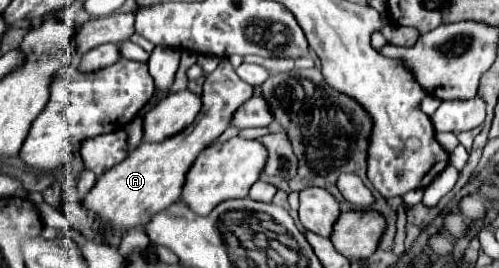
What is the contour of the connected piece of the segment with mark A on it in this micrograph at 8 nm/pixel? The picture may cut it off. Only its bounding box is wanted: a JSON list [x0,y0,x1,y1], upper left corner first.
[83,58,253,248]

